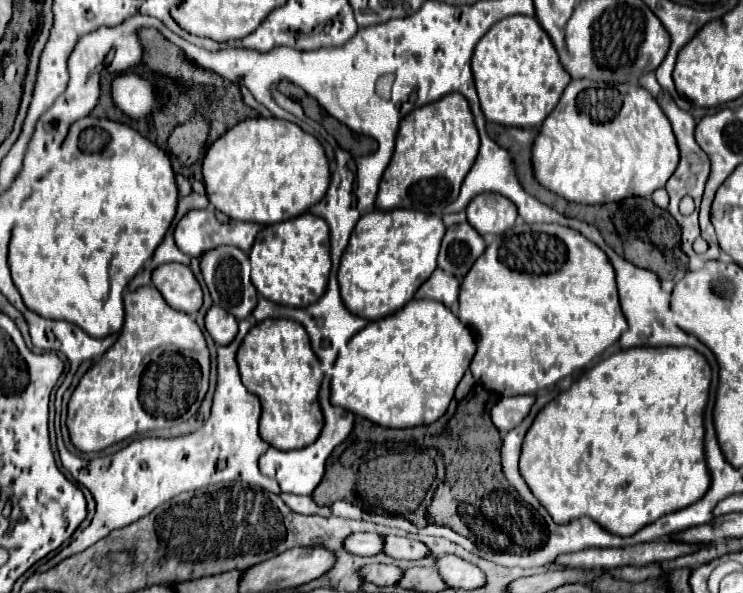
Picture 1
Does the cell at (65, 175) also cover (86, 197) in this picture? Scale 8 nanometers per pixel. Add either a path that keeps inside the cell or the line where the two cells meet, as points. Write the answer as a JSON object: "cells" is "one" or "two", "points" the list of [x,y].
{"cells":"one","points":[[82,201]]}

